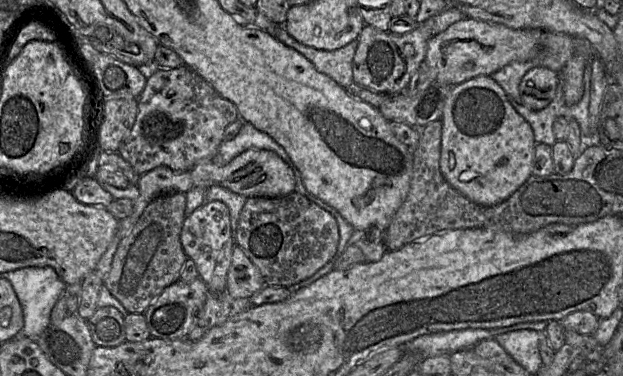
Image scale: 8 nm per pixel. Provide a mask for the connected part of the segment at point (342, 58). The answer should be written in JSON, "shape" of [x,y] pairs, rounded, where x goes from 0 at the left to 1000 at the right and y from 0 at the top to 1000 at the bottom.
{"shape":[[[445,66],[440,98],[491,152],[506,181],[531,205],[552,237],[567,218],[567,154],[575,125],[568,106],[539,133],[517,133],[483,117],[462,90],[456,66]]]}

